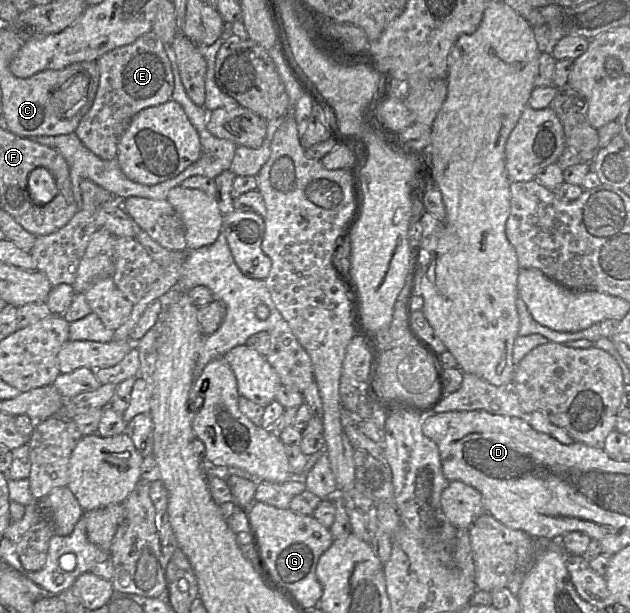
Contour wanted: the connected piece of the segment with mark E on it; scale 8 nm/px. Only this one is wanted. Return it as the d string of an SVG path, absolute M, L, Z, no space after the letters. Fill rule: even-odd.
M152 30L129 45L105 53L96 62L100 75L97 93L92 107L83 116L74 132L81 142L100 158L117 160L118 144L135 115L145 108L163 104L172 98L174 76L165 44Z

